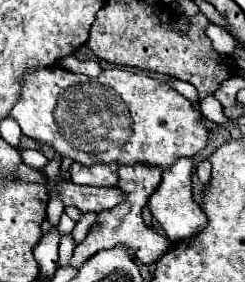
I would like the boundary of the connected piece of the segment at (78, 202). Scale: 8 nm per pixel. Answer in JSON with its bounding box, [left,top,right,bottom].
[58,182,126,214]

